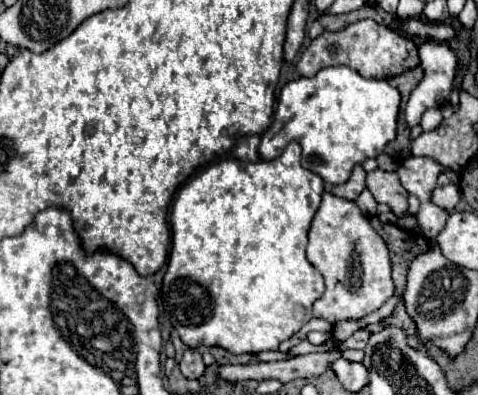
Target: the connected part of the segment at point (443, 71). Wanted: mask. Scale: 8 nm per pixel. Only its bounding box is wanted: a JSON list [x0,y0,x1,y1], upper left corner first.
[403,41,457,127]

